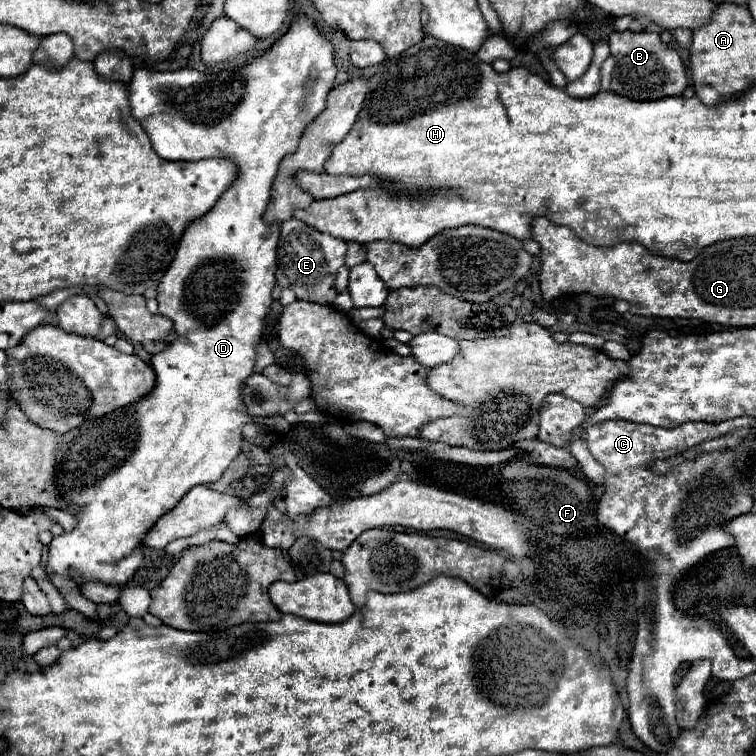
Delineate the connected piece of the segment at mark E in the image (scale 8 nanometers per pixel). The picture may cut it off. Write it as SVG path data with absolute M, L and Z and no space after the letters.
M289 219L281 225L281 237L277 247L277 285L295 291L297 299L331 305L337 297L335 273L345 263L347 243L321 233L299 219Z

